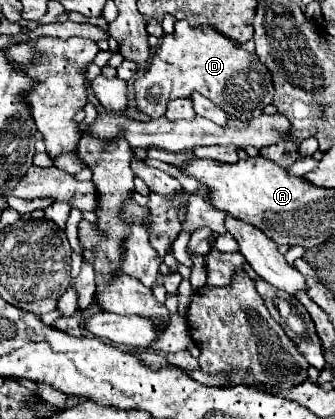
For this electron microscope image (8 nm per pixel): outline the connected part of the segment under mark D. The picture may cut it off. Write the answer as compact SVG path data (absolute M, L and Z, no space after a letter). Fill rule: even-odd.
M179 20L175 32L161 38L147 70L133 82L133 90L137 110L149 118L163 116L171 100L191 98L193 92L203 94L231 116L255 118L261 116L267 104L271 104L273 80L255 54L237 48L229 38L213 32L213 28L193 28L185 24L185 20Z

